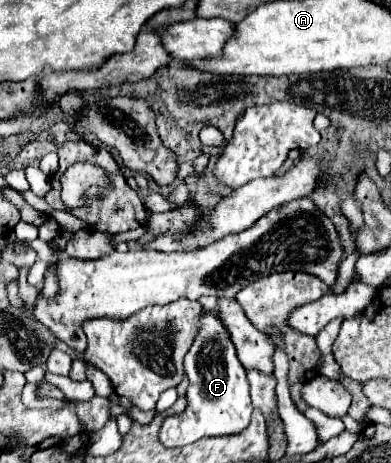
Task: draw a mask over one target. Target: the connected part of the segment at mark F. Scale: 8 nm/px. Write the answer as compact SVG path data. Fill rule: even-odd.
M205 312L201 318L201 330L195 336L185 360L185 376L189 378L187 388L187 408L181 416L165 418L159 438L165 446L185 446L197 438L205 436L233 436L243 432L251 422L251 398L245 370L235 354L227 330L215 316L215 312Z

